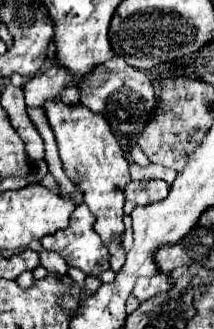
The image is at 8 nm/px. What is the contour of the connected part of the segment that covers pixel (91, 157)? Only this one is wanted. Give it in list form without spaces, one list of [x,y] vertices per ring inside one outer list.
[[[50,98],[50,102],[44,102],[44,112],[52,126],[52,132],[54,132],[56,144],[58,144],[58,152],[60,152],[60,160],[64,164],[64,172],[80,188],[80,192],[84,196],[84,204],[96,216],[94,230],[110,250],[110,268],[114,272],[118,272],[126,258],[124,258],[122,244],[116,244],[114,236],[122,236],[122,232],[124,232],[124,222],[122,222],[124,192],[122,192],[122,188],[130,182],[128,160],[126,160],[116,136],[112,134],[110,124],[102,118],[102,114],[94,114],[84,104],[70,106],[58,98]]]

